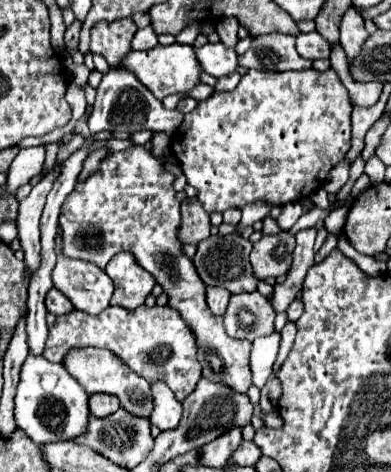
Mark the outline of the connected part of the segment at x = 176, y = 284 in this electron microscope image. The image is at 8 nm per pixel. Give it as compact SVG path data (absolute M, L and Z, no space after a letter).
M140 145L110 153L82 185L76 185L62 205L62 251L72 259L84 259L102 269L116 253L132 251L138 265L156 277L156 283L170 295L170 305L178 309L184 321L192 327L198 341L202 377L212 383L228 385L238 393L246 393L252 387L252 343L228 337L222 317L216 317L204 301L204 283L194 269L194 263L182 255L182 245L176 237L180 203L176 201L172 181L174 177L164 171L164 165Z

